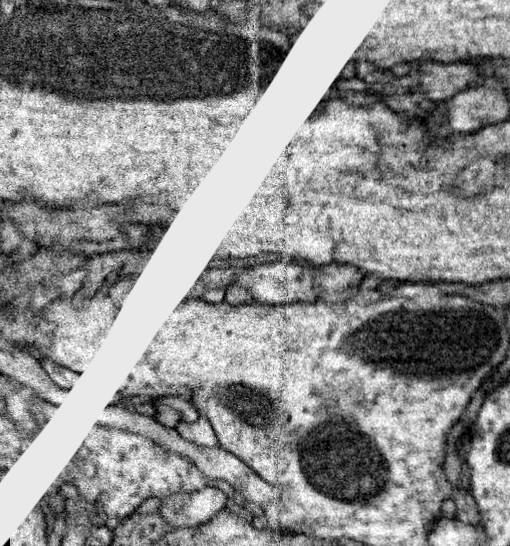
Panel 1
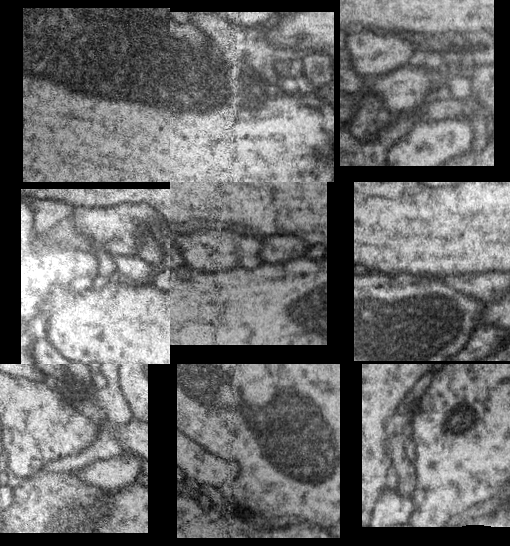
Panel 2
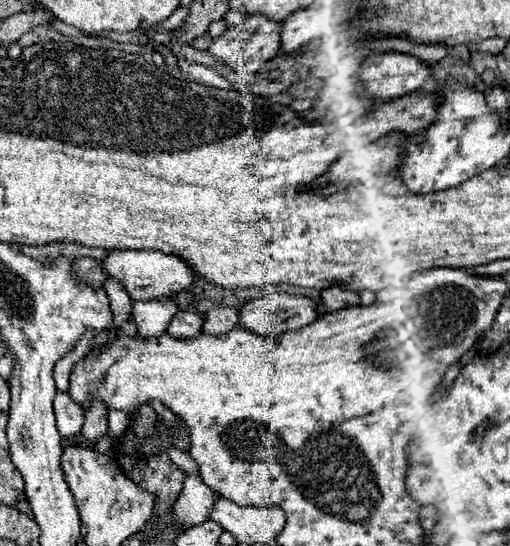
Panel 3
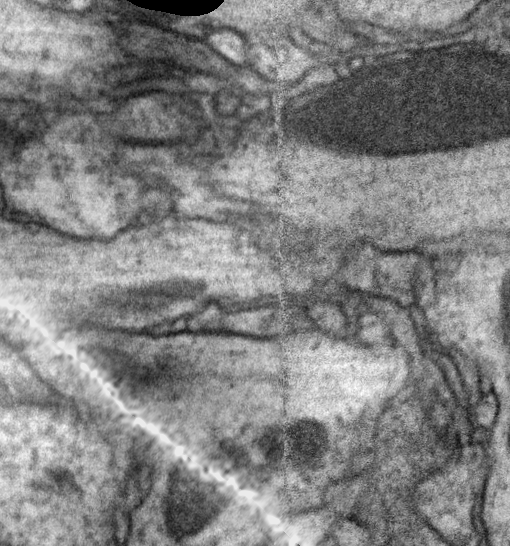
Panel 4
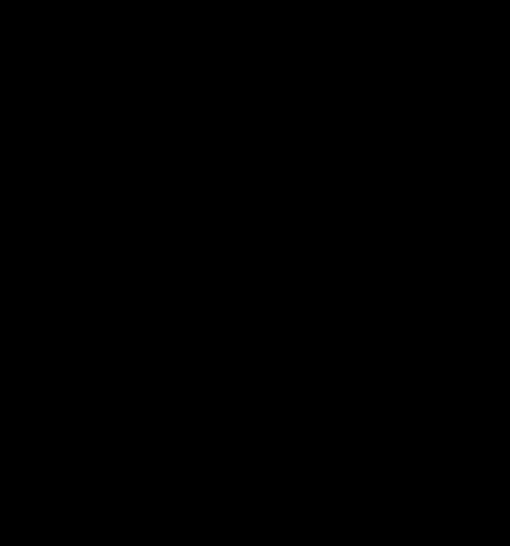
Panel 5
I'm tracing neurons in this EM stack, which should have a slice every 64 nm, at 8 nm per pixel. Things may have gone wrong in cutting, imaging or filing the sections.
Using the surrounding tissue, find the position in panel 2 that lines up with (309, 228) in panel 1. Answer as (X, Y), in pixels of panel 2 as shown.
(250, 198)

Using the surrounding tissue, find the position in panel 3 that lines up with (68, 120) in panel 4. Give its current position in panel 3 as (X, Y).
(459, 70)

